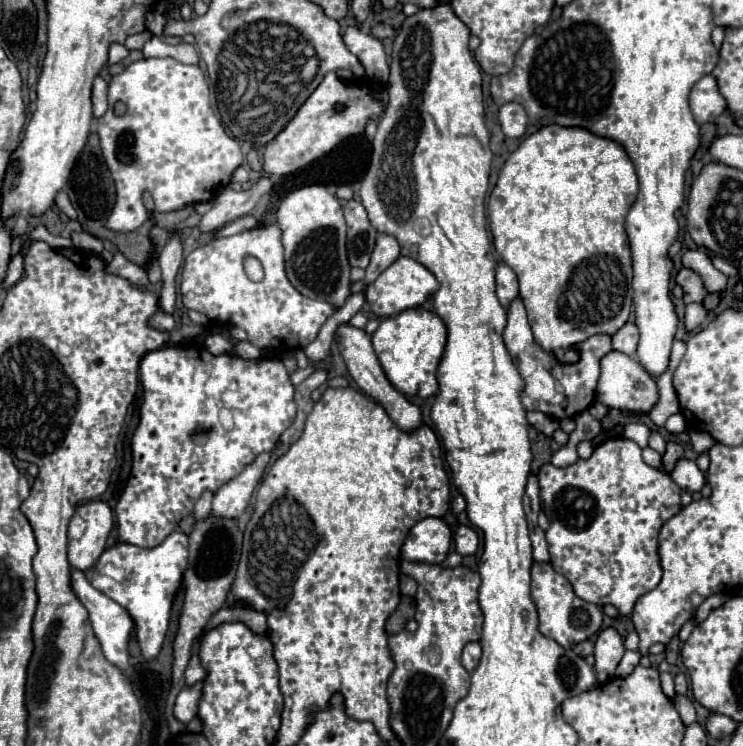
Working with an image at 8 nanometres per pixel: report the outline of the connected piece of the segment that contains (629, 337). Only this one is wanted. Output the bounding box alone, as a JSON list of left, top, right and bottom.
[612,322,640,356]

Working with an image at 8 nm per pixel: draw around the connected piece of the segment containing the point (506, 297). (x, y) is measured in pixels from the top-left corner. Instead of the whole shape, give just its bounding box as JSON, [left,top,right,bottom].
[496,262,518,308]

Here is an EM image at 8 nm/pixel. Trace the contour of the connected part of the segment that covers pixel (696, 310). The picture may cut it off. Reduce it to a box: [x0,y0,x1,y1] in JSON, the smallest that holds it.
[684,304,706,332]

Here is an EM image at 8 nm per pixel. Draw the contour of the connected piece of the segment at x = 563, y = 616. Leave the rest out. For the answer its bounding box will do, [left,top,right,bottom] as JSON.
[530,562,602,648]

